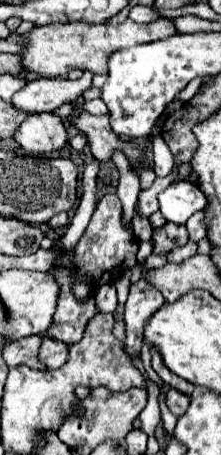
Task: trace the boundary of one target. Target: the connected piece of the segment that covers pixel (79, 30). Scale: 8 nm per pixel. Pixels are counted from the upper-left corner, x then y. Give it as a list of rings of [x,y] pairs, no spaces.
[[[159,17],[147,25],[139,25],[131,19],[121,25],[89,25],[89,23],[53,23],[45,27],[33,27],[25,37],[29,39],[23,55],[23,67],[27,71],[39,73],[43,77],[65,77],[73,69],[91,71],[107,75],[107,55],[123,47],[137,43],[151,43],[153,39],[165,39],[167,35],[177,35],[175,23],[171,19]]]

